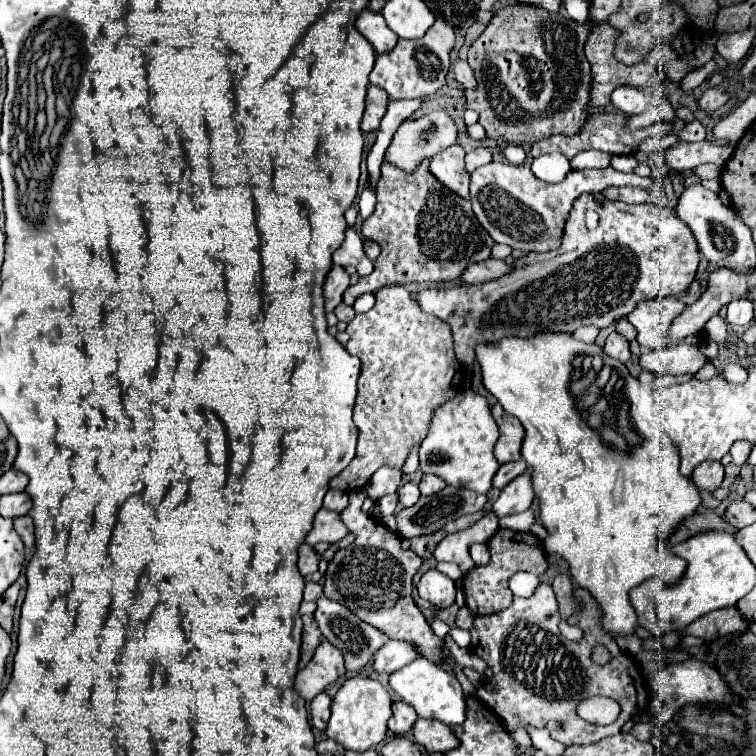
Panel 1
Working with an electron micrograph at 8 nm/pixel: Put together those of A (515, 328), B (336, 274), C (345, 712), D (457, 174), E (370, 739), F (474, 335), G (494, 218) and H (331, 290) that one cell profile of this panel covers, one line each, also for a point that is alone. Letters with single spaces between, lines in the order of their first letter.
A F
B H
C E
D
G

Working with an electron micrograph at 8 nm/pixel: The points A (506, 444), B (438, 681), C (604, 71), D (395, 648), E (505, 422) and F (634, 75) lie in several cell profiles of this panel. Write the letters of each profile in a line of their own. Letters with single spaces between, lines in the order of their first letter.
A E
B
C F
D

